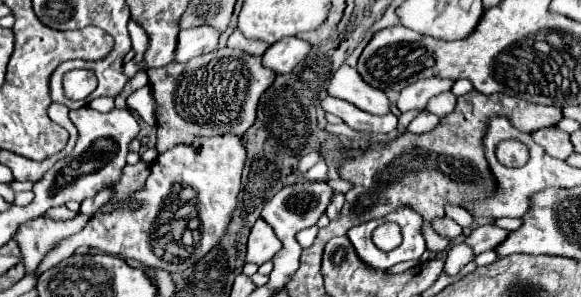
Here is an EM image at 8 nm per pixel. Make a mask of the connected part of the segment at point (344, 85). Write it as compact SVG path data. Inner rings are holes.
M342 65L330 79L328 95L354 103L362 111L372 115L386 115L390 109L390 101L384 91L378 91L362 81L358 71L350 65Z

